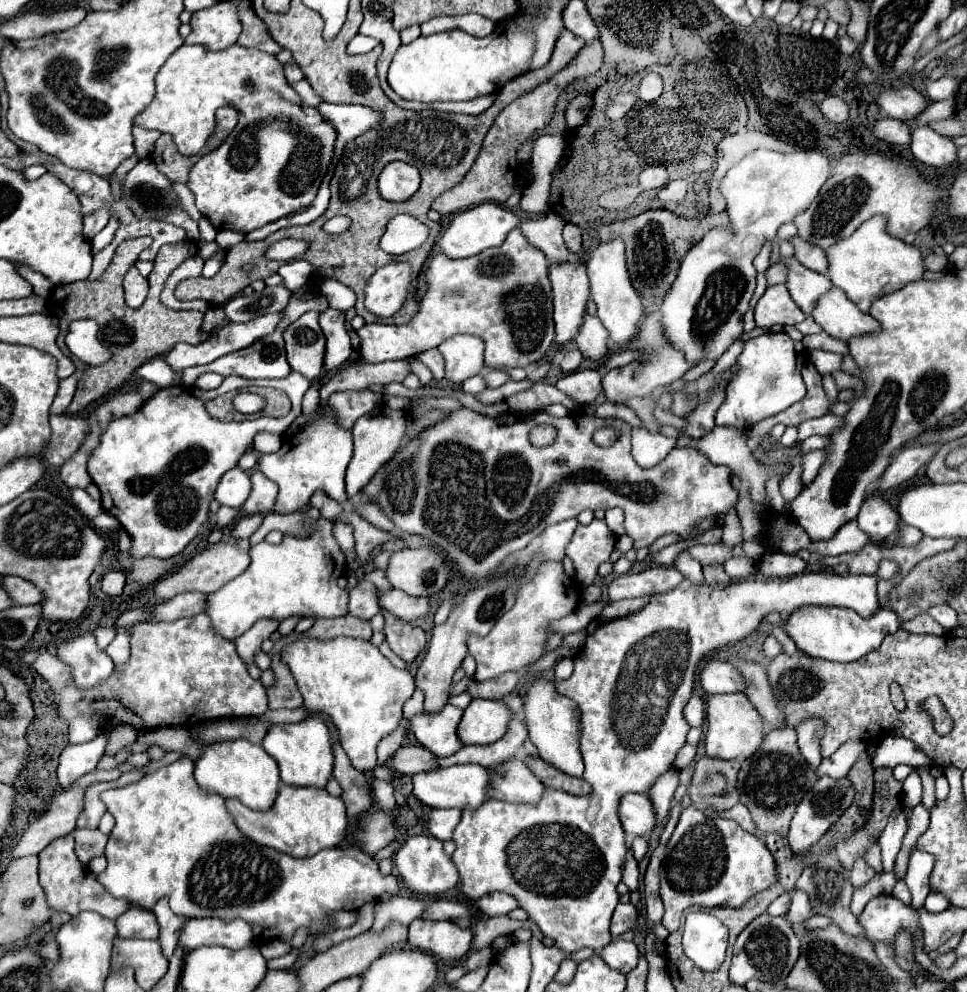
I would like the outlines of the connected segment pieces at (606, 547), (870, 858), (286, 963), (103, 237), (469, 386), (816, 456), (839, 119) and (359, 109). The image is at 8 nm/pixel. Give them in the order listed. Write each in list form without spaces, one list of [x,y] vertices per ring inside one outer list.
[[[593,519],[589,525],[577,525],[573,539],[567,545],[567,555],[573,559],[577,581],[583,587],[593,585],[597,577],[597,567],[609,561],[615,539],[617,537],[605,521]]]
[[[876,843],[874,844],[865,855],[866,862],[868,866],[875,870],[875,872],[880,873],[883,871],[882,859],[881,859],[881,848]]]
[[[293,949],[293,951],[291,951],[289,955],[285,955],[285,957],[267,961],[267,969],[291,969],[295,961],[297,961],[297,949]]]
[[[109,219],[107,227],[103,227],[103,229],[91,239],[91,253],[93,253],[93,255],[99,253],[101,249],[105,249],[105,247],[113,241],[113,235],[115,235],[117,227],[119,227],[119,219]]]
[[[473,375],[473,377],[469,377],[469,379],[463,381],[463,389],[467,393],[479,393],[479,391],[485,389],[485,381],[483,381],[481,375]]]
[[[813,451],[813,453],[803,457],[803,481],[801,481],[803,489],[813,483],[821,465],[825,463],[825,457],[827,457],[827,451]]]
[[[827,97],[823,103],[821,103],[821,111],[823,115],[833,121],[833,123],[843,123],[849,115],[849,105],[841,99],[841,97]]]
[[[319,103],[315,107],[323,119],[337,131],[335,151],[343,151],[349,139],[365,133],[369,127],[375,127],[381,119],[381,113],[367,109],[363,105],[333,105],[333,103]]]

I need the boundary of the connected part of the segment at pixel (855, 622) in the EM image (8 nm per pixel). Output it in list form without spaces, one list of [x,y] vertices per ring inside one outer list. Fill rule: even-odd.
[[[801,607],[791,613],[785,629],[797,643],[797,647],[809,657],[819,657],[827,661],[855,661],[865,653],[877,649],[883,639],[895,633],[901,627],[901,621],[893,611],[879,609],[873,617],[863,619],[851,609],[843,607]]]

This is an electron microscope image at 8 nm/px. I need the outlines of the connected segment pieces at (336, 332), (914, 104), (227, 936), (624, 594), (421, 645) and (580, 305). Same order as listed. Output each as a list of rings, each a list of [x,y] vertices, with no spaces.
[[[327,309],[321,313],[321,329],[327,337],[327,353],[325,353],[325,369],[333,371],[341,367],[351,355],[351,337],[345,327],[345,313],[337,309]]]
[[[887,87],[877,93],[877,105],[885,117],[909,121],[927,107],[927,97],[913,87]]]
[[[187,919],[179,935],[179,945],[187,951],[197,949],[201,945],[243,949],[251,945],[251,941],[253,941],[253,931],[249,923],[241,919],[229,923],[221,919]]]
[[[653,566],[640,573],[627,573],[615,577],[609,583],[609,600],[611,602],[643,595],[667,593],[675,589],[685,577],[677,569],[667,569],[663,566]]]
[[[381,611],[385,615],[385,635],[389,647],[407,663],[411,663],[427,645],[425,631],[421,627],[415,627],[403,619],[397,619],[395,615],[389,615],[389,611]]]
[[[561,263],[561,267],[549,269],[549,279],[553,285],[553,303],[555,303],[555,333],[557,343],[565,345],[579,335],[579,327],[583,323],[583,315],[587,309],[589,279],[585,273],[585,265]]]

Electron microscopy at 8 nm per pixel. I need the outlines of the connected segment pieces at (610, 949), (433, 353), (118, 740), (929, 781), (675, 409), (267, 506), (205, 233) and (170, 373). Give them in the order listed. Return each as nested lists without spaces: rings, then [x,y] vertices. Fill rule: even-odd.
[[[613,941],[601,951],[601,957],[605,963],[609,963],[611,969],[617,969],[625,975],[639,963],[639,951],[633,941]]]
[[[437,349],[423,351],[423,353],[419,355],[419,359],[431,369],[431,373],[433,373],[435,379],[443,379],[443,377],[445,377],[445,361],[443,361],[443,355],[441,355]]]
[[[128,725],[115,728],[108,739],[105,755],[114,756],[119,750],[133,742],[135,738],[135,729]]]
[[[919,769],[919,775],[921,775],[921,781],[923,781],[923,807],[927,811],[931,811],[931,807],[937,803],[937,799],[935,799],[935,779],[929,773],[929,769]]]
[[[677,391],[677,393],[673,393],[673,403],[671,403],[671,413],[673,415],[677,415],[677,417],[685,417],[685,415],[689,415],[695,407],[697,407],[699,403],[697,403],[697,399],[687,399],[687,395],[685,393],[681,393],[681,391]]]
[[[257,471],[251,475],[251,495],[247,497],[247,501],[243,503],[241,509],[247,515],[269,513],[269,511],[273,511],[275,497],[277,497],[277,483],[273,483],[261,471]]]
[[[205,217],[199,221],[199,233],[201,233],[201,241],[215,241],[215,235],[217,235],[215,227]]]
[[[155,357],[147,363],[143,363],[139,367],[139,377],[141,379],[147,379],[147,381],[153,381],[157,383],[159,387],[171,387],[171,385],[177,385],[181,383],[181,375],[175,373],[163,357]]]

